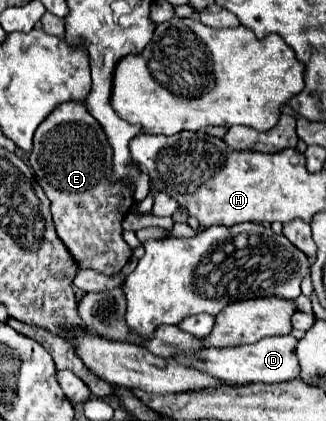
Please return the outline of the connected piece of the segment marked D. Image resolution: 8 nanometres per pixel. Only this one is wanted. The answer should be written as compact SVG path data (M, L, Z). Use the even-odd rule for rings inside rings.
M278 335L278 337L264 337L252 345L240 345L240 347L228 347L228 349L200 349L196 353L180 353L172 361L192 367L200 373L206 373L214 379L222 379L234 385L242 383L280 383L280 381L292 381L300 373L298 359L294 355L296 351L296 339L292 335Z

